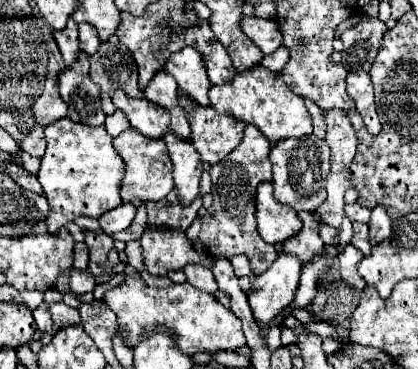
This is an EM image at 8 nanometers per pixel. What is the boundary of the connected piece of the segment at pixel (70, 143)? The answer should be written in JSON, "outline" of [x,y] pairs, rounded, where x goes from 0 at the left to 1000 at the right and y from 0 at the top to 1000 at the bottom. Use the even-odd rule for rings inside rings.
{"outline":[[[153,317],[110,344],[110,382],[115,398],[96,442],[91,485],[120,550],[120,583],[110,593],[120,631],[139,631],[144,615],[187,588],[234,593],[244,577],[292,556],[282,507],[297,485],[297,442],[249,344],[211,344]]]}

